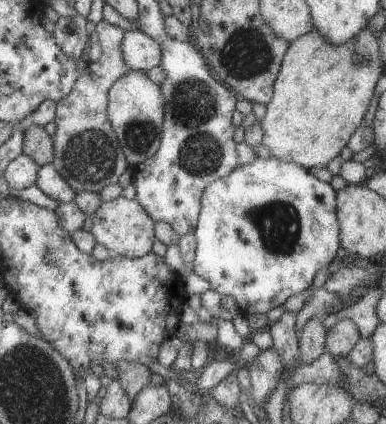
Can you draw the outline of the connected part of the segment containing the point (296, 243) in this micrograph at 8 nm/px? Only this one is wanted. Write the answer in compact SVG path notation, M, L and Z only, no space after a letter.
M269 157L267 159L256 158L249 164L238 164L229 172L229 175L216 179L210 183L201 194L200 212L196 221L196 226L192 233L196 239L195 257L192 261L192 272L209 282L210 289L217 291L222 296L231 296L236 299L238 309L248 314L267 313L274 307L282 303L300 291L306 290L311 286L313 275L318 269L331 264L335 259L335 251L340 245L339 226L336 216L336 191L328 183L317 179L306 167L297 165L293 162L284 162L277 158Z

